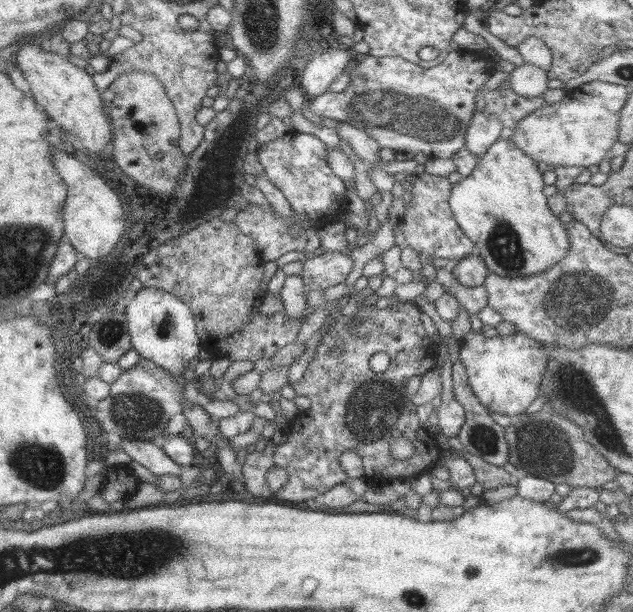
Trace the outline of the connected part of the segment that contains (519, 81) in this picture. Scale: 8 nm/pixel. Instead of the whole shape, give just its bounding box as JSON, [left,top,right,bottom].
[508,64,548,98]

